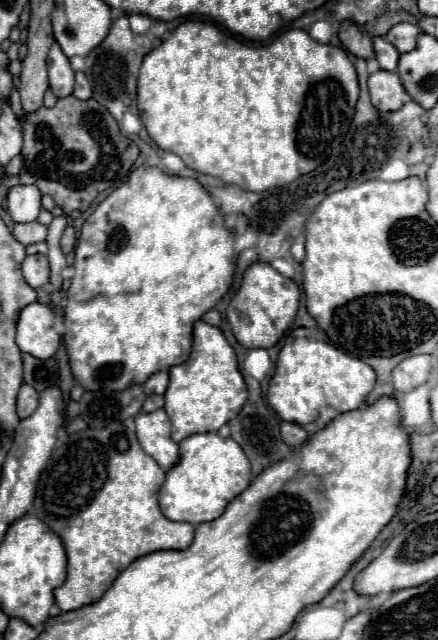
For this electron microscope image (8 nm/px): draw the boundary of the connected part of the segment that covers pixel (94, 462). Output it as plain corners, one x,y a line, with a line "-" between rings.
123,426
85,428
69,436
65,452
43,472
35,504
31,508
33,514
61,536
67,550
67,580
55,590
55,602
63,612
97,602
113,584
117,574
133,560
157,550
185,550
191,544
195,534
193,524
167,520
159,510
157,494
163,480
165,470
141,450
133,430

